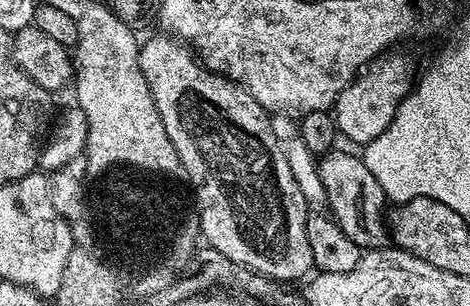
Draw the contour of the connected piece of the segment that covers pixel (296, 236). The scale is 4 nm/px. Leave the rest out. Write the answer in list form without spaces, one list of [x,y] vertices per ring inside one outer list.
[[[169,33],[157,34],[152,36],[147,43],[145,40],[139,46],[138,64],[140,73],[144,73],[144,81],[148,83],[148,89],[152,93],[152,101],[156,103],[156,113],[160,113],[160,121],[164,121],[164,133],[168,133],[168,141],[172,141],[172,149],[176,153],[178,164],[186,170],[187,180],[194,182],[195,179],[198,182],[196,185],[193,184],[192,199],[198,212],[201,238],[224,257],[230,258],[232,262],[238,263],[248,271],[262,275],[266,280],[284,281],[282,279],[302,278],[305,280],[315,270],[312,249],[308,246],[308,233],[306,232],[308,204],[304,201],[304,193],[300,193],[300,185],[296,185],[296,177],[292,177],[292,169],[288,169],[288,161],[284,161],[284,153],[280,153],[280,145],[276,145],[276,137],[272,137],[270,115],[258,104],[256,97],[252,97],[252,93],[245,91],[240,84],[232,82],[231,79],[225,79],[223,75],[217,75],[215,71],[209,71],[182,40],[175,39]]]

